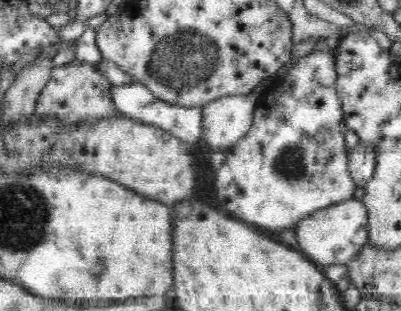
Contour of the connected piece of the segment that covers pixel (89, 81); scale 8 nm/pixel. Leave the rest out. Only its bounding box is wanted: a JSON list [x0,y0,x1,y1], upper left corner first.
[33,59,122,132]

